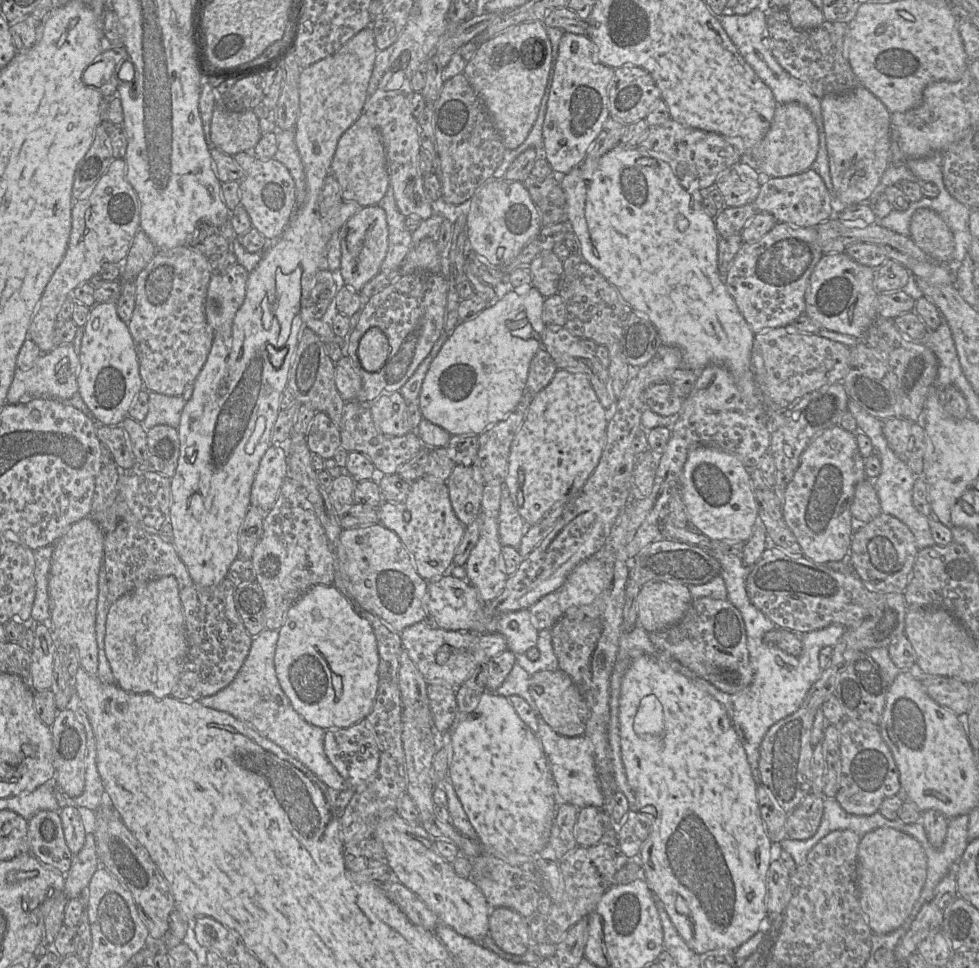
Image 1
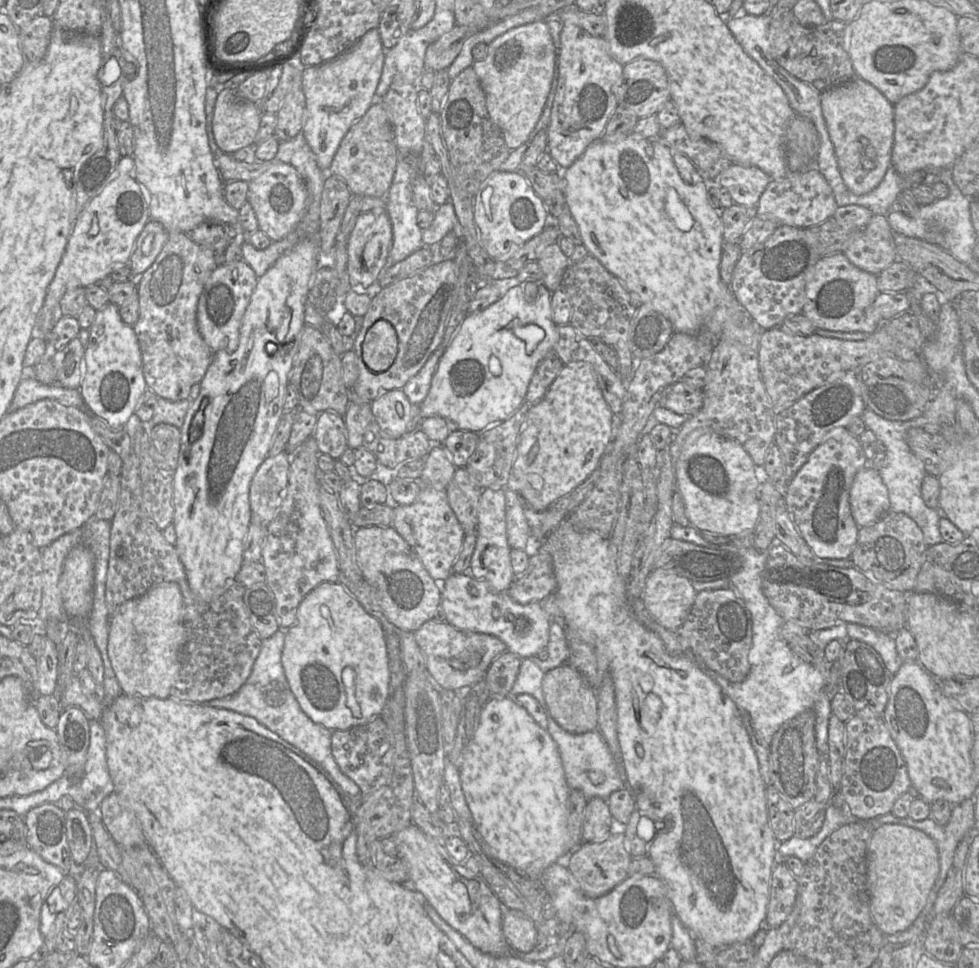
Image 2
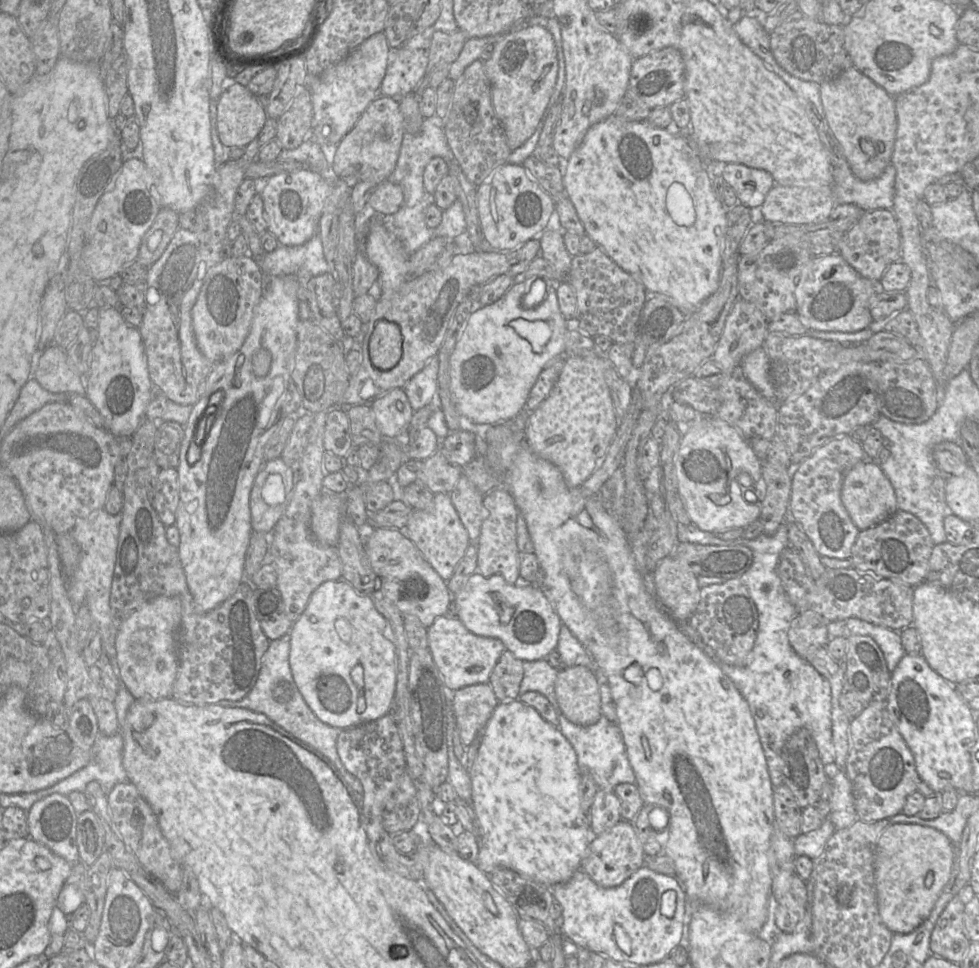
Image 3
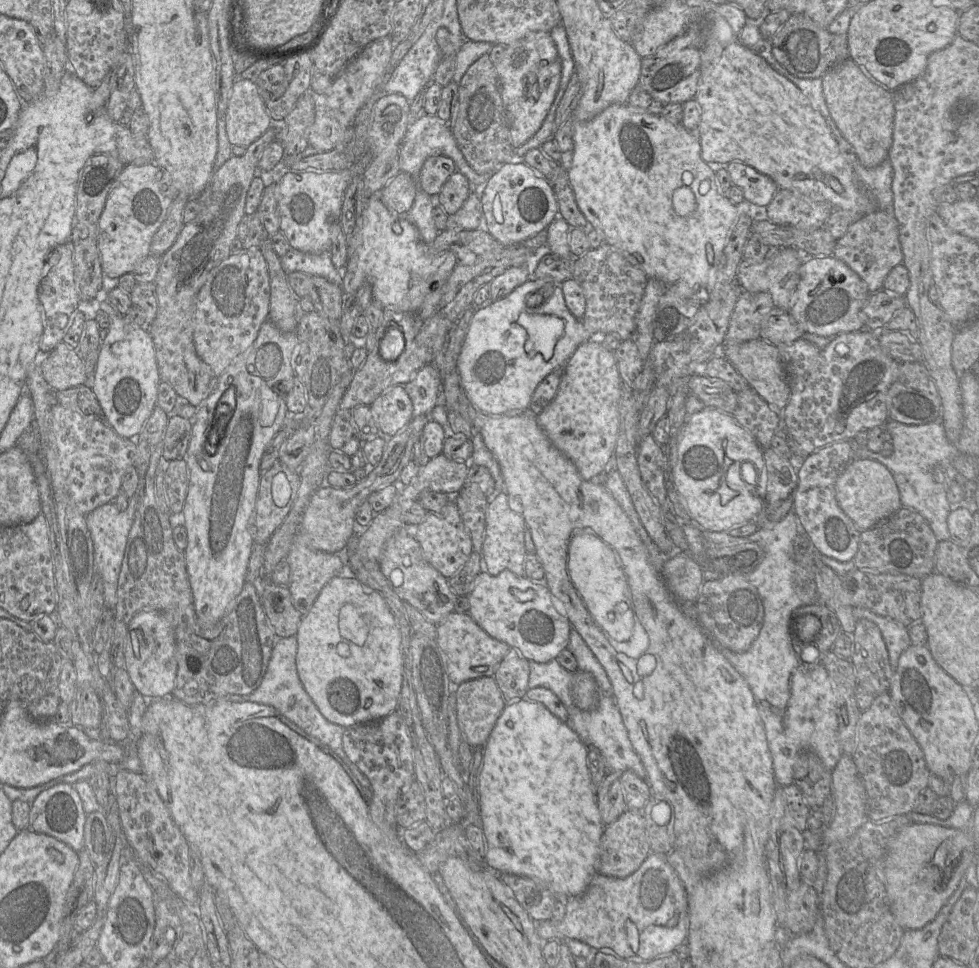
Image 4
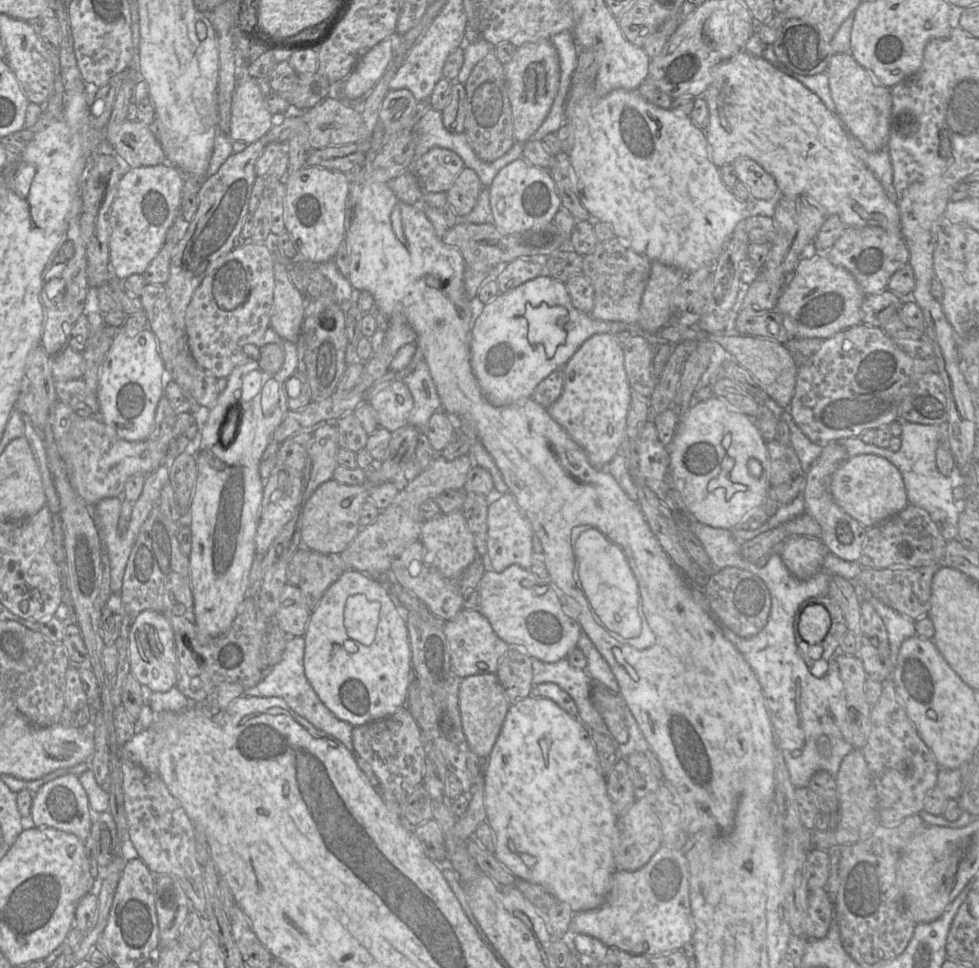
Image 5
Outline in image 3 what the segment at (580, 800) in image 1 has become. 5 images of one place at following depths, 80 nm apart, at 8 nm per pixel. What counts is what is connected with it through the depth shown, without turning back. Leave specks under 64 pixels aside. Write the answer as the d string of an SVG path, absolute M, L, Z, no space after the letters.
M560 713L558 728L575 750L582 774L589 774L597 784L598 789L612 791L620 783L636 784L636 778L617 723L601 716L596 723L581 726L570 722Z

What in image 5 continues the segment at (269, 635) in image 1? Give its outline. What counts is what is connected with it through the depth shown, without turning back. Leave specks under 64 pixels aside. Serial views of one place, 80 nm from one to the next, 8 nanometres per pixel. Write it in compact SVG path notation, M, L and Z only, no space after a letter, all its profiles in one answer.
M304 636L289 637L280 661L267 671L263 679L253 688L246 689L243 696L279 697L300 717L316 729L325 732L341 741L350 752L353 752L353 726L337 718L320 700L311 686L304 669Z

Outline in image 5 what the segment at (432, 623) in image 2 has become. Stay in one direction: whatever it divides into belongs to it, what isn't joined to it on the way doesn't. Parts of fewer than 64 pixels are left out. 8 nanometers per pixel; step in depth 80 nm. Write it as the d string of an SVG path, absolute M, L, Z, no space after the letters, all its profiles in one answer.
M462 609L444 623L443 632L448 644L450 670L460 679L476 674L496 673L501 659L510 647L494 632L490 622L479 609Z

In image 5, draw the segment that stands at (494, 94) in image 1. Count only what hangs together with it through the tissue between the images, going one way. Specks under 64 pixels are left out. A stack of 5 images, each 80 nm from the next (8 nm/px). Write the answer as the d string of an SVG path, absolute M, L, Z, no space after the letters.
M550 39L525 43L517 47L513 59L504 64L504 70L515 141L525 143L542 125L557 96L560 80L559 56Z

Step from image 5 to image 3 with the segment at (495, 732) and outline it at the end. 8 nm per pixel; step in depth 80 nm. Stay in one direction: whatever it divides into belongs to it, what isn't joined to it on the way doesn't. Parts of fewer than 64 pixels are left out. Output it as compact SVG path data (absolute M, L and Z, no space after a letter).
M488 682L469 685L455 690L452 707L455 711L460 738L465 746L468 746L477 738L480 738L479 743L481 742L487 722L498 704L499 700Z

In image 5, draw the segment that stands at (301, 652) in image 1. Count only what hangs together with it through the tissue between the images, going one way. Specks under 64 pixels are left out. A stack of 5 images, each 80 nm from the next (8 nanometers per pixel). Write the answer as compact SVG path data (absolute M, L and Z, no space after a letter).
M354 569L344 571L339 578L327 588L316 608L311 612L304 634L304 669L306 677L324 705L337 718L349 723L353 727L386 718L395 713L399 708L405 706L411 682L411 648L405 616L396 608L386 587L379 581L378 577L379 576L371 576Z

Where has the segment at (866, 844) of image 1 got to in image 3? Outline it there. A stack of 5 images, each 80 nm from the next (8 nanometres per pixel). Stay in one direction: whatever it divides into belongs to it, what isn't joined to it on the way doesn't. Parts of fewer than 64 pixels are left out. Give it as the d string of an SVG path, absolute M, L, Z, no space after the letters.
M891 824L882 832L875 849L874 877L880 916L893 934L908 934L929 917L949 883L954 863L954 846L934 828Z

